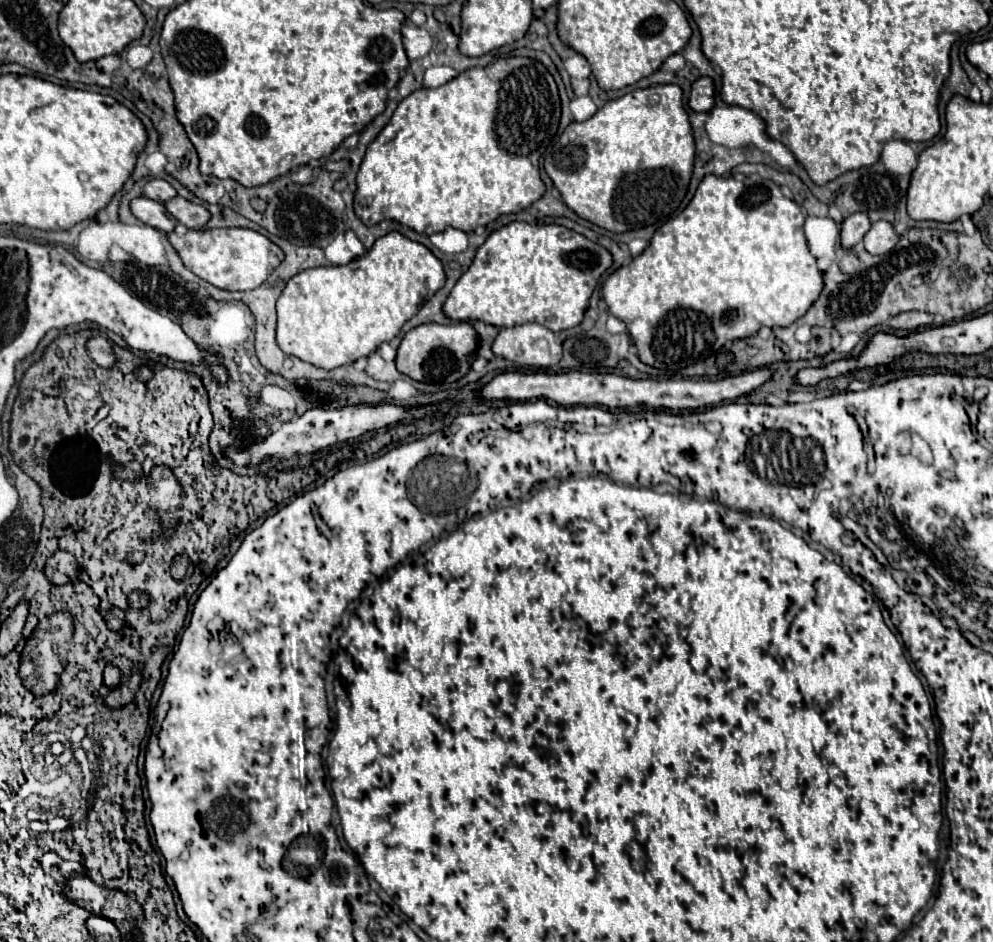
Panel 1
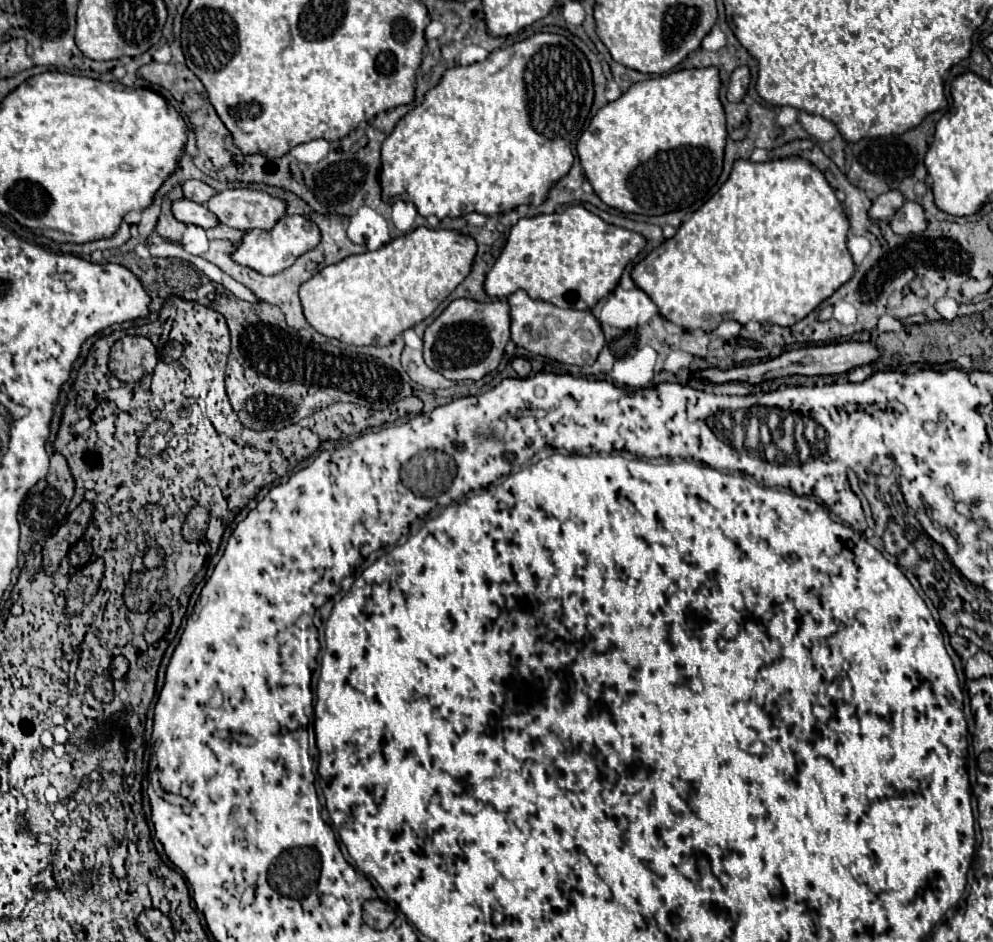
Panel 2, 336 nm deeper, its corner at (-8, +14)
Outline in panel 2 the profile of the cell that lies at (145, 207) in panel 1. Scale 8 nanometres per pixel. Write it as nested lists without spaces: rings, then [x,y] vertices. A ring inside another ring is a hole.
[[[186,198],[172,202],[172,214],[176,220],[184,222],[184,224],[194,224],[200,228],[214,228],[218,224],[218,218],[202,204],[198,202],[190,202]]]

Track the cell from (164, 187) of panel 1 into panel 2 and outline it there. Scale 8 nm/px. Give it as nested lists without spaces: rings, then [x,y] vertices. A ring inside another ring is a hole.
[[[186,180],[186,182],[182,184],[182,192],[184,192],[184,198],[194,200],[194,202],[198,202],[198,204],[204,204],[210,196],[216,194],[214,188],[210,188],[208,184],[204,184],[204,182],[200,182],[200,180]]]

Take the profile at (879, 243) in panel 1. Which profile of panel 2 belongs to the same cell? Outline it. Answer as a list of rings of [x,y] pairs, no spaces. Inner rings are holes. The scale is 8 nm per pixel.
[[[906,202],[890,220],[890,228],[896,234],[918,234],[922,230],[926,230],[926,216],[920,204],[916,202]]]

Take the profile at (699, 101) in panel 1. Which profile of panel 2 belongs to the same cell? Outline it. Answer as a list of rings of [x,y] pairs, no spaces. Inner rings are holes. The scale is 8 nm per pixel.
[[[746,66],[736,68],[730,76],[730,82],[728,82],[728,92],[726,92],[728,102],[740,102],[742,96],[746,94],[748,82],[750,82],[750,70]]]

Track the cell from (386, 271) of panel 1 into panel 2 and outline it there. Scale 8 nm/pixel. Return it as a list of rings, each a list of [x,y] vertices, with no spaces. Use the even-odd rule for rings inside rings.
[[[418,226],[374,252],[354,254],[318,270],[300,286],[304,316],[318,334],[344,344],[388,346],[404,330],[428,318],[466,278],[474,254],[472,238]]]

